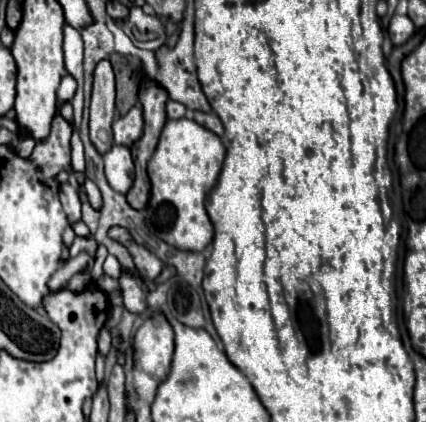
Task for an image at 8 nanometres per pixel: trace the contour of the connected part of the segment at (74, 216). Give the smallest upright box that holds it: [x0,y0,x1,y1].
[59,182,81,222]

